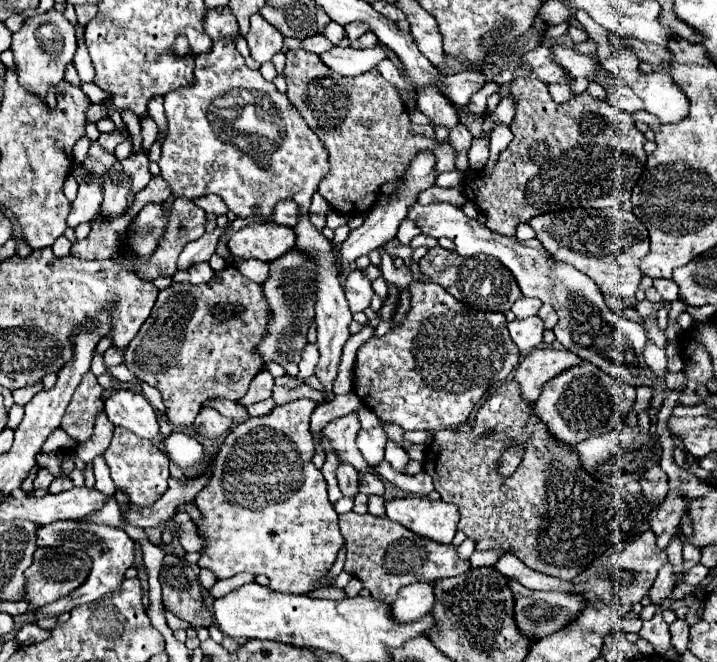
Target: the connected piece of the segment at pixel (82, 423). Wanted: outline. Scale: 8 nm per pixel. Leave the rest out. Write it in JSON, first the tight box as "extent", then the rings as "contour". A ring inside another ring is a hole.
{"extent":[60,372,102,442],"contour":[[[92,372],[86,374],[86,382],[82,382],[74,396],[72,402],[68,404],[68,410],[62,418],[60,428],[74,438],[76,442],[86,442],[92,436],[94,422],[98,414],[102,412],[102,388]]]}

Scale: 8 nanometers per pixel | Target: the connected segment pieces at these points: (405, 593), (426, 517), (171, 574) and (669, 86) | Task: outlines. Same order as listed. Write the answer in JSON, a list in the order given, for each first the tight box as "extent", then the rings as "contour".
[{"extent":[390,582,434,624],"contour":[[[416,582],[400,588],[398,598],[390,604],[392,618],[400,624],[410,624],[428,614],[434,604],[434,588],[428,582]]]},{"extent":[386,496,460,544],"contour":[[[406,496],[386,502],[386,516],[412,532],[450,544],[456,534],[460,512],[454,504],[444,500],[430,500],[426,496]]]},{"extent":[160,556,214,628],"contour":[[[164,556],[160,570],[164,606],[194,628],[208,628],[214,624],[212,612],[204,606],[204,594],[198,580],[198,566],[184,562],[178,556]]]},{"extent":[630,72,690,122],"contour":[[[666,72],[638,74],[630,88],[644,100],[644,110],[658,116],[660,122],[680,122],[688,116],[690,102]]]}]

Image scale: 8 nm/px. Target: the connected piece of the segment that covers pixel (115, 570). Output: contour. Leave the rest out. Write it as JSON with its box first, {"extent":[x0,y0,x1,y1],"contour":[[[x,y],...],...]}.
{"extent":[36,522,134,616],"contour":[[[52,522],[52,524],[46,524],[46,526],[38,526],[38,532],[36,532],[36,544],[40,548],[54,548],[54,546],[70,546],[70,548],[76,548],[76,550],[84,550],[94,566],[92,566],[92,572],[88,576],[88,580],[76,588],[76,592],[72,592],[70,596],[64,596],[64,600],[56,600],[44,608],[38,610],[38,616],[44,614],[44,616],[60,616],[64,612],[70,612],[72,608],[76,606],[82,606],[82,604],[92,604],[96,600],[100,600],[102,596],[114,592],[116,588],[120,588],[122,580],[124,580],[124,572],[134,564],[134,540],[120,528],[112,528],[112,526],[100,526],[100,524],[84,524],[84,522]]]}

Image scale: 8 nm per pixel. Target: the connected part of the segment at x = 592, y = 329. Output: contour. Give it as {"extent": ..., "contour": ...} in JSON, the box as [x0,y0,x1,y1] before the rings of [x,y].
{"extent":[408,202,666,392],"contour":[[[432,202],[428,206],[414,204],[408,212],[408,218],[422,230],[426,236],[434,238],[450,238],[456,244],[456,252],[460,256],[476,256],[486,254],[500,260],[518,280],[518,286],[524,296],[538,298],[548,302],[556,308],[558,324],[554,326],[556,340],[570,352],[576,352],[582,360],[596,364],[600,370],[612,374],[614,378],[638,386],[648,386],[656,392],[666,390],[666,382],[654,378],[650,368],[644,362],[644,348],[646,348],[646,332],[638,322],[628,320],[624,314],[614,312],[608,308],[606,300],[602,298],[596,282],[590,280],[586,274],[580,274],[574,266],[562,264],[550,258],[544,246],[538,240],[518,240],[516,236],[502,236],[498,232],[488,230],[478,220],[468,218],[462,208],[452,206],[448,202]]]}

